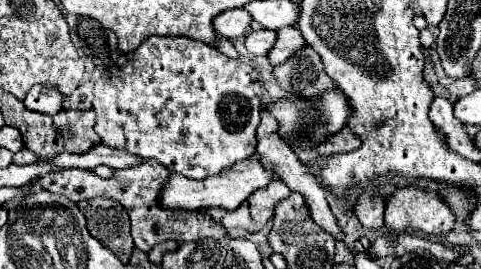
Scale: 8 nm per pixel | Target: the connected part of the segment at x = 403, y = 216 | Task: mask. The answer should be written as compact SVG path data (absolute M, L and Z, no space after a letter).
M409 185L399 189L385 207L385 223L393 231L421 229L429 235L445 235L453 229L453 215L437 193Z

